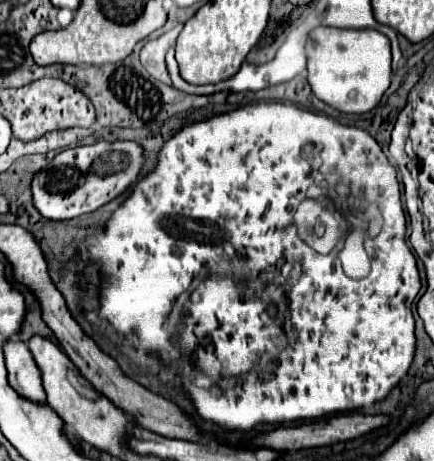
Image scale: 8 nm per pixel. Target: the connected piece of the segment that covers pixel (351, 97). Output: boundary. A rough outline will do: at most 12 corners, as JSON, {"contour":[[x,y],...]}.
{"contour":[[317,27],[307,43],[313,93],[371,111],[391,81],[389,39]]}

